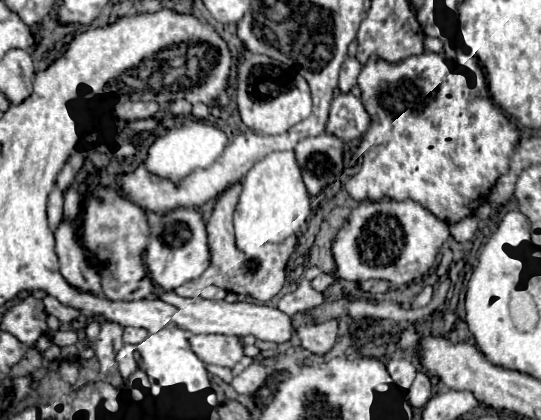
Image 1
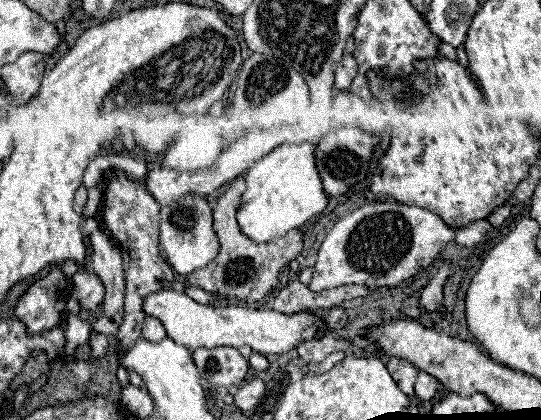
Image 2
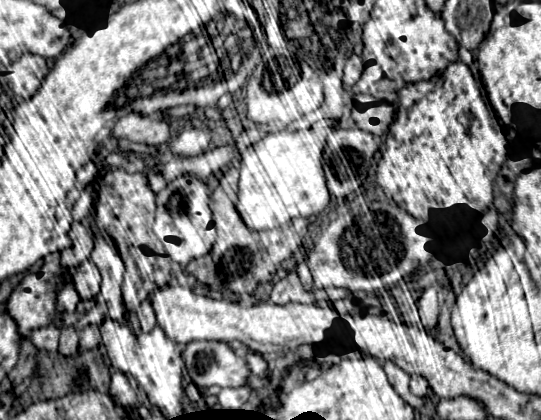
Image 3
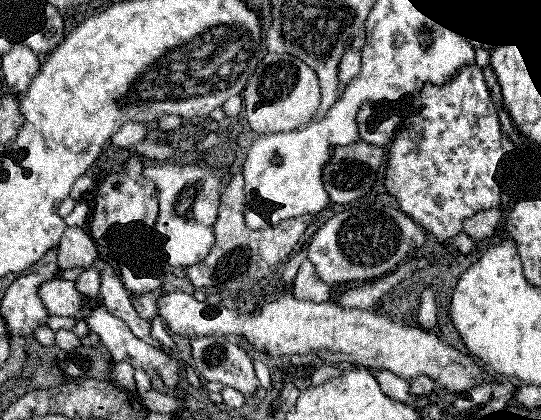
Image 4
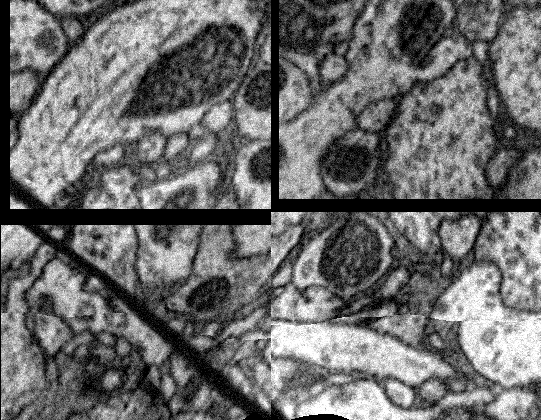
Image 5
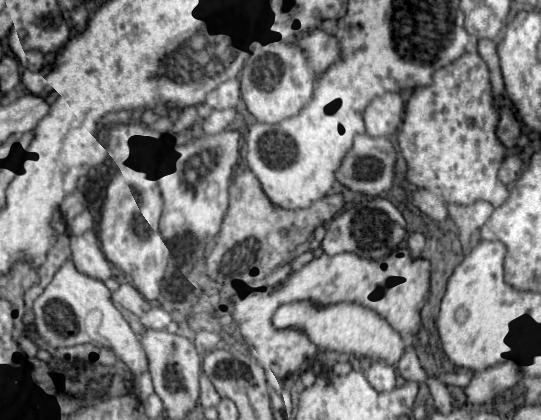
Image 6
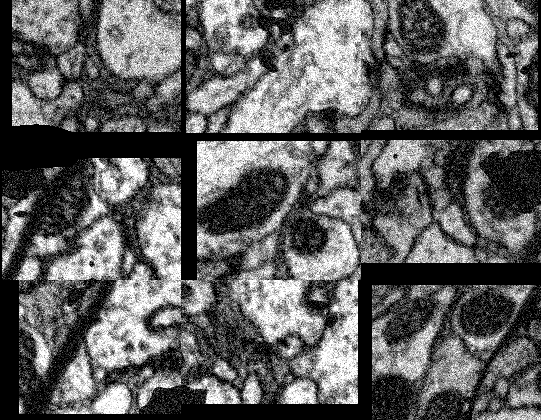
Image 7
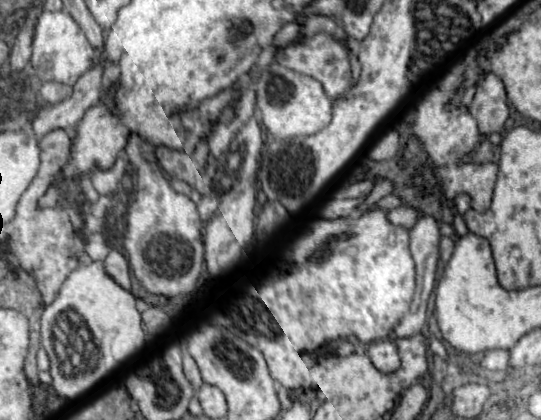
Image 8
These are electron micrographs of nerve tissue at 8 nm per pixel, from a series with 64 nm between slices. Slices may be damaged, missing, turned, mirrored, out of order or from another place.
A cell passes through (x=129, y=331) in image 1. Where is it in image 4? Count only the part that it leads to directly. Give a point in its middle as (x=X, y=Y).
(x=146, y=306)

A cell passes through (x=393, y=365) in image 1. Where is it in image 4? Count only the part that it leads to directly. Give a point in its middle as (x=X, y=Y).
(x=394, y=388)

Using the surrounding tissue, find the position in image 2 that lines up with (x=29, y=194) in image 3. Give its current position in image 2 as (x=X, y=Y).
(x=35, y=193)

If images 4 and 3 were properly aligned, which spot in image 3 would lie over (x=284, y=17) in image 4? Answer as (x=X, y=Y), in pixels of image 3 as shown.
(x=287, y=15)

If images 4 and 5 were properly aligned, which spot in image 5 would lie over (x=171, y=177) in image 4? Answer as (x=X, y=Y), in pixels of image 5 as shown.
(x=154, y=196)

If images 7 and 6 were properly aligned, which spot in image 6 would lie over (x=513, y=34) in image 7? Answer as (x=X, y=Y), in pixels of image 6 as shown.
(x=144, y=327)

